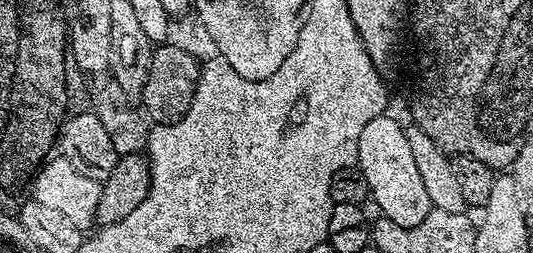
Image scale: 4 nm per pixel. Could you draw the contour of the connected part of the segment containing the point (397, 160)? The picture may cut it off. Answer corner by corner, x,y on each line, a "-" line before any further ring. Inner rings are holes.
391,114
370,118
358,138
356,164
368,183
368,195
371,203
380,207
379,215
398,226
418,226
426,214
433,210
430,194
418,175
418,166
414,163
414,154
410,154
410,142
406,142
405,125
399,124

